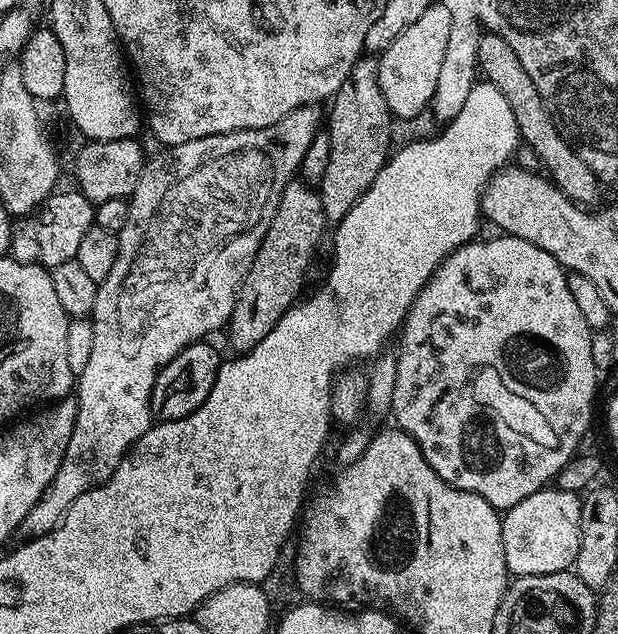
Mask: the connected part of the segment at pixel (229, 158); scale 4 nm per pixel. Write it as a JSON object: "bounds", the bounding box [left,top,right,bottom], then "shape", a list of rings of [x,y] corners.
{"bounds":[20,105,324,539],"shape":[[[305,105],[304,107],[296,107],[296,111],[292,111],[288,115],[284,115],[284,119],[280,119],[274,124],[272,127],[264,127],[261,129],[245,129],[244,131],[235,131],[234,133],[221,133],[220,135],[208,135],[204,139],[192,139],[188,143],[180,143],[179,145],[172,145],[166,148],[163,148],[162,153],[158,153],[154,158],[147,160],[142,167],[142,174],[140,175],[140,179],[136,183],[136,191],[131,195],[128,199],[130,202],[130,210],[128,211],[128,223],[124,223],[124,231],[118,234],[118,254],[116,255],[116,263],[112,267],[112,271],[108,275],[108,279],[104,279],[100,282],[98,287],[98,294],[96,295],[96,303],[94,304],[94,311],[92,314],[92,322],[94,321],[94,330],[90,333],[90,354],[86,357],[86,362],[83,363],[82,369],[80,365],[80,372],[76,377],[76,396],[78,398],[78,414],[76,415],[76,423],[72,427],[72,439],[68,439],[68,447],[64,451],[64,459],[60,463],[60,467],[56,471],[56,475],[52,479],[52,483],[48,488],[44,491],[44,495],[41,499],[36,503],[36,507],[32,507],[32,511],[28,511],[28,515],[24,515],[24,519],[22,520],[22,528],[20,530],[21,536],[23,538],[29,539],[31,537],[43,537],[44,535],[48,535],[52,530],[54,530],[59,523],[64,519],[64,515],[68,511],[68,507],[72,507],[72,503],[76,503],[76,499],[80,499],[80,495],[84,495],[84,491],[92,491],[95,489],[97,485],[104,485],[107,479],[112,475],[112,471],[116,471],[116,467],[120,462],[122,462],[123,457],[126,456],[128,450],[133,447],[139,439],[141,439],[147,431],[149,431],[150,426],[152,424],[152,414],[150,412],[150,396],[152,395],[152,387],[156,383],[156,379],[158,378],[158,373],[160,370],[167,365],[171,359],[176,356],[176,354],[185,349],[187,345],[191,344],[191,342],[198,343],[203,340],[202,337],[205,333],[214,333],[218,328],[225,326],[227,322],[230,320],[230,316],[232,315],[232,307],[236,303],[236,299],[238,298],[238,289],[242,286],[242,281],[246,278],[246,272],[250,270],[250,264],[254,261],[254,256],[256,255],[256,251],[260,247],[260,243],[264,239],[264,235],[268,231],[268,227],[272,223],[272,219],[276,215],[276,211],[278,210],[278,204],[282,201],[282,192],[286,189],[286,184],[290,181],[295,180],[296,171],[301,170],[302,160],[304,159],[304,155],[308,151],[308,146],[312,144],[312,139],[316,139],[316,135],[320,132],[324,125],[324,113],[322,110],[319,110],[319,106],[315,105]]]}

